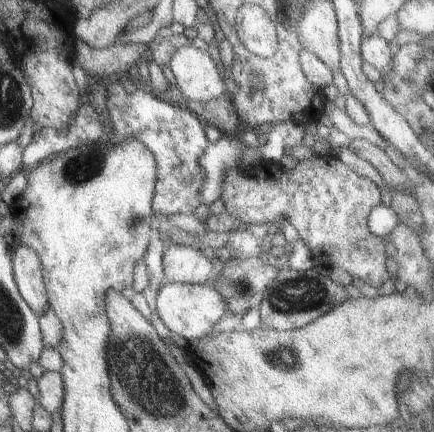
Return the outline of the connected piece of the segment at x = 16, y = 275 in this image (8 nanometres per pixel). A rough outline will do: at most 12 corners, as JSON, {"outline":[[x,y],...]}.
{"outline":[[18,244],[12,277],[19,296],[35,313],[47,308],[37,254]]}

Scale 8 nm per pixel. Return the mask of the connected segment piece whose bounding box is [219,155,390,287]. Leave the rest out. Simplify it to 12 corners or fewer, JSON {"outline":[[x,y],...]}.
{"outline":[[335,155],[291,174],[229,170],[219,200],[243,225],[291,224],[315,268],[378,287],[379,188]]}

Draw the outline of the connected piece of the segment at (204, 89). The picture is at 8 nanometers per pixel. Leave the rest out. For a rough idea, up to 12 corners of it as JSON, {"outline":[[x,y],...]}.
{"outline":[[175,49],[168,68],[186,101],[226,94],[204,49]]}

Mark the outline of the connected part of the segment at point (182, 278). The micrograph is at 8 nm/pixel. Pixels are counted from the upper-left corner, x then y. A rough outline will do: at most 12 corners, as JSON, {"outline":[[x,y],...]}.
{"outline":[[164,247],[164,283],[203,285],[215,266],[203,252]]}

